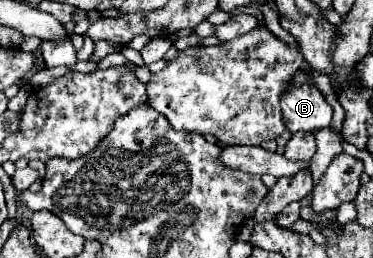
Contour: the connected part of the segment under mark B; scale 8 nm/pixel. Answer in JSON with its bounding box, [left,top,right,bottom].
[281,72,333,134]

